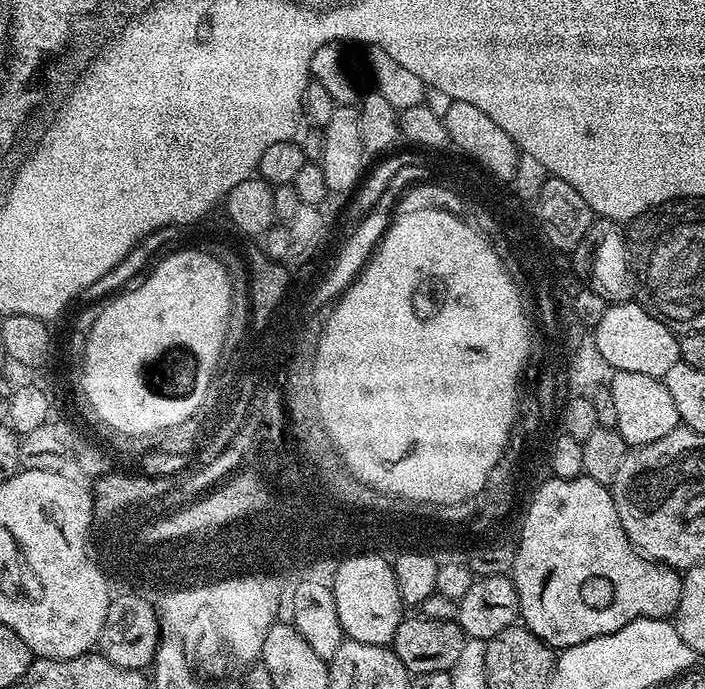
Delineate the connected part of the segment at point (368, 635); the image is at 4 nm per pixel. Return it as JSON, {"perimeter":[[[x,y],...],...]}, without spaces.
{"perimeter":[[[352,560],[351,565],[345,565],[345,568],[333,575],[330,587],[347,639],[367,644],[387,645],[391,642],[398,623],[398,597],[396,583],[380,560]]]}

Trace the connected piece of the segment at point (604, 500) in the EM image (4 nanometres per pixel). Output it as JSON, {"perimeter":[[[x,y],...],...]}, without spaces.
{"perimeter":[[[578,475],[569,480],[558,480],[555,478],[545,479],[541,483],[540,489],[532,496],[532,501],[528,504],[528,509],[524,512],[524,525],[520,528],[520,544],[515,545],[516,560],[512,563],[510,579],[516,586],[518,594],[518,602],[520,603],[519,619],[524,627],[530,629],[542,642],[546,642],[548,647],[553,650],[563,650],[570,646],[580,646],[582,642],[586,642],[590,638],[598,638],[606,634],[614,634],[618,630],[622,630],[622,626],[626,626],[630,622],[639,620],[642,616],[654,616],[657,618],[668,618],[673,615],[674,608],[668,604],[648,604],[648,600],[652,600],[658,595],[656,583],[659,580],[668,580],[675,585],[678,580],[677,573],[667,566],[648,566],[652,568],[644,568],[646,560],[637,549],[632,547],[628,541],[628,535],[624,532],[622,522],[618,518],[618,510],[614,506],[614,498],[610,491],[609,485],[599,484],[590,479],[586,475]]]}

